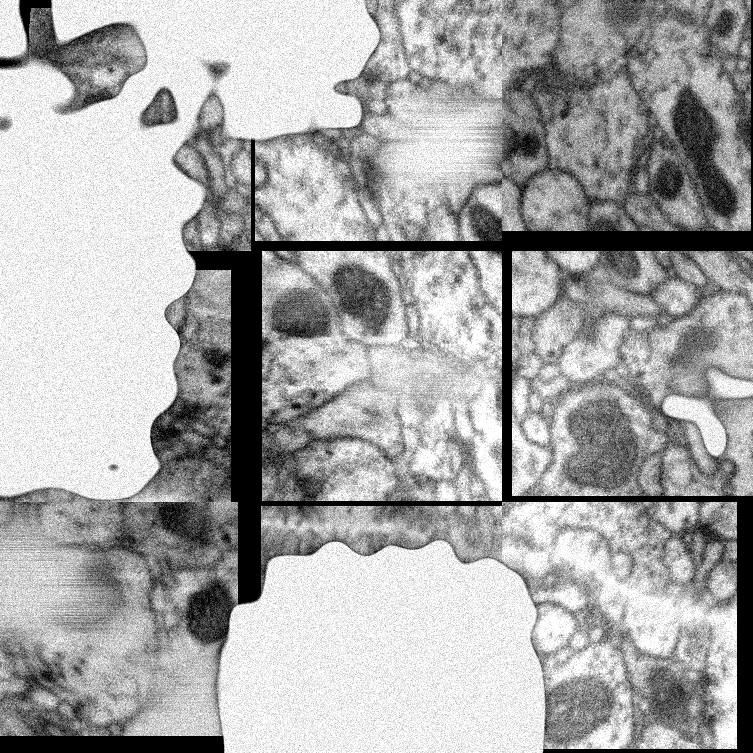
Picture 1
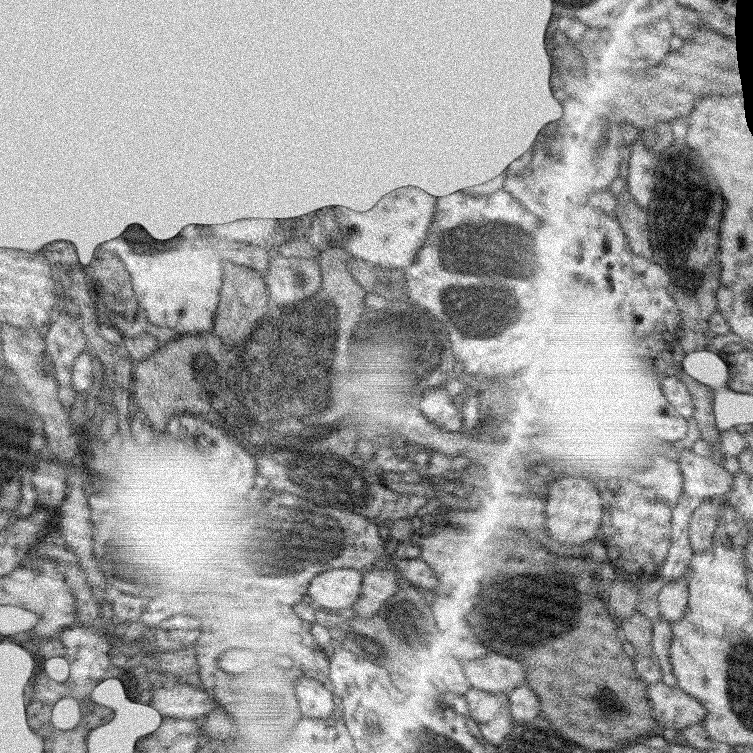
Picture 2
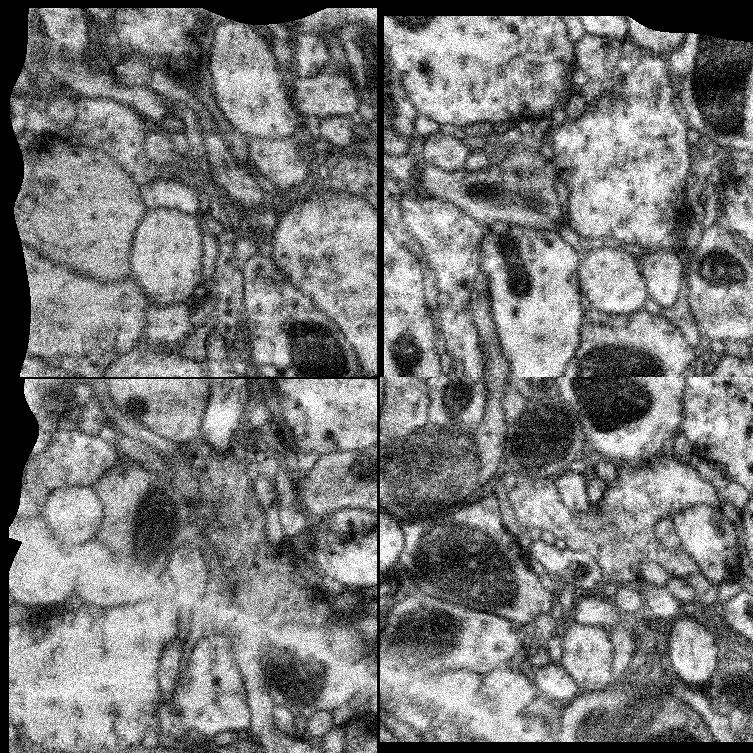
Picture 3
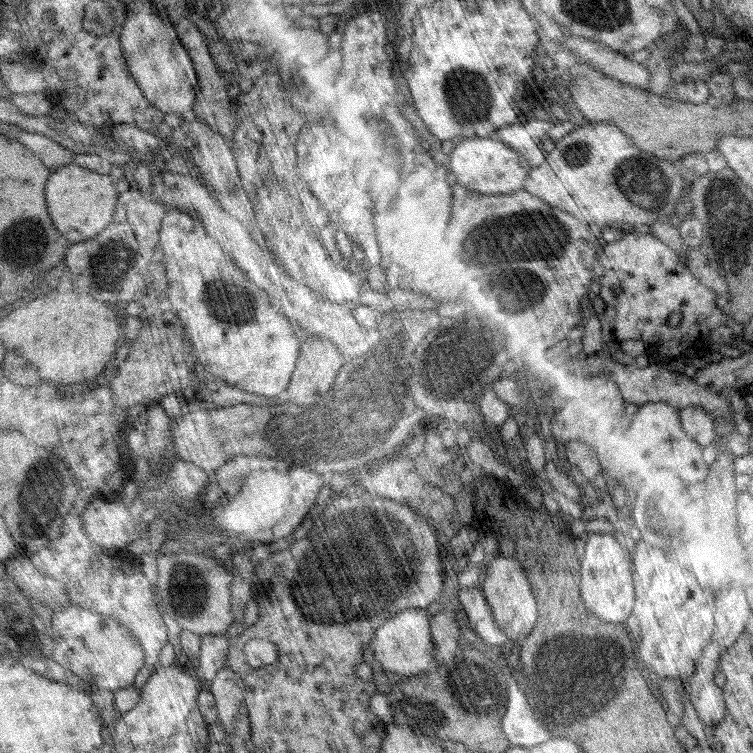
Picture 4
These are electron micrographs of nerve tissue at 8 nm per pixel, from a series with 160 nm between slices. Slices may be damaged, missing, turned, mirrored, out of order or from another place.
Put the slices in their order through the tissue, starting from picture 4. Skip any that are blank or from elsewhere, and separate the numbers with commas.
4, 2, 3, 1

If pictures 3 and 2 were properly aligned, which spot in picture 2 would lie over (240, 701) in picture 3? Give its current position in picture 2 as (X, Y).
(80, 596)

